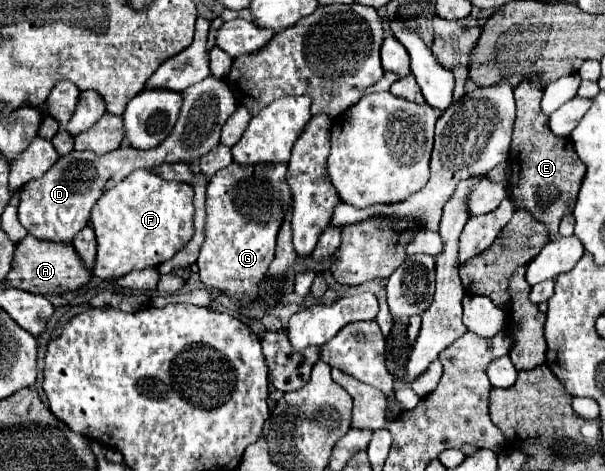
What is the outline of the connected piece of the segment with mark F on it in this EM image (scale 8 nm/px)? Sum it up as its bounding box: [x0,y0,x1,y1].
[90,164,194,280]

